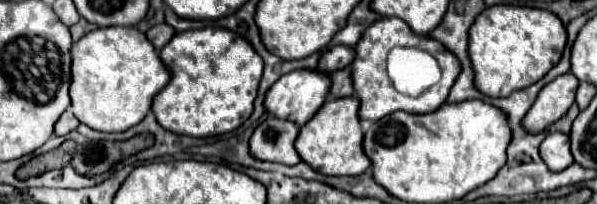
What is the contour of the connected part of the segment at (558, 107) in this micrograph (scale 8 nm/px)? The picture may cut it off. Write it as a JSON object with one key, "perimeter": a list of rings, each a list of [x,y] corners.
{"perimeter":[[[571,72],[561,74],[553,82],[549,82],[537,96],[529,114],[523,118],[523,126],[529,132],[541,132],[543,128],[557,122],[575,102],[575,90],[579,80],[573,78]]]}

